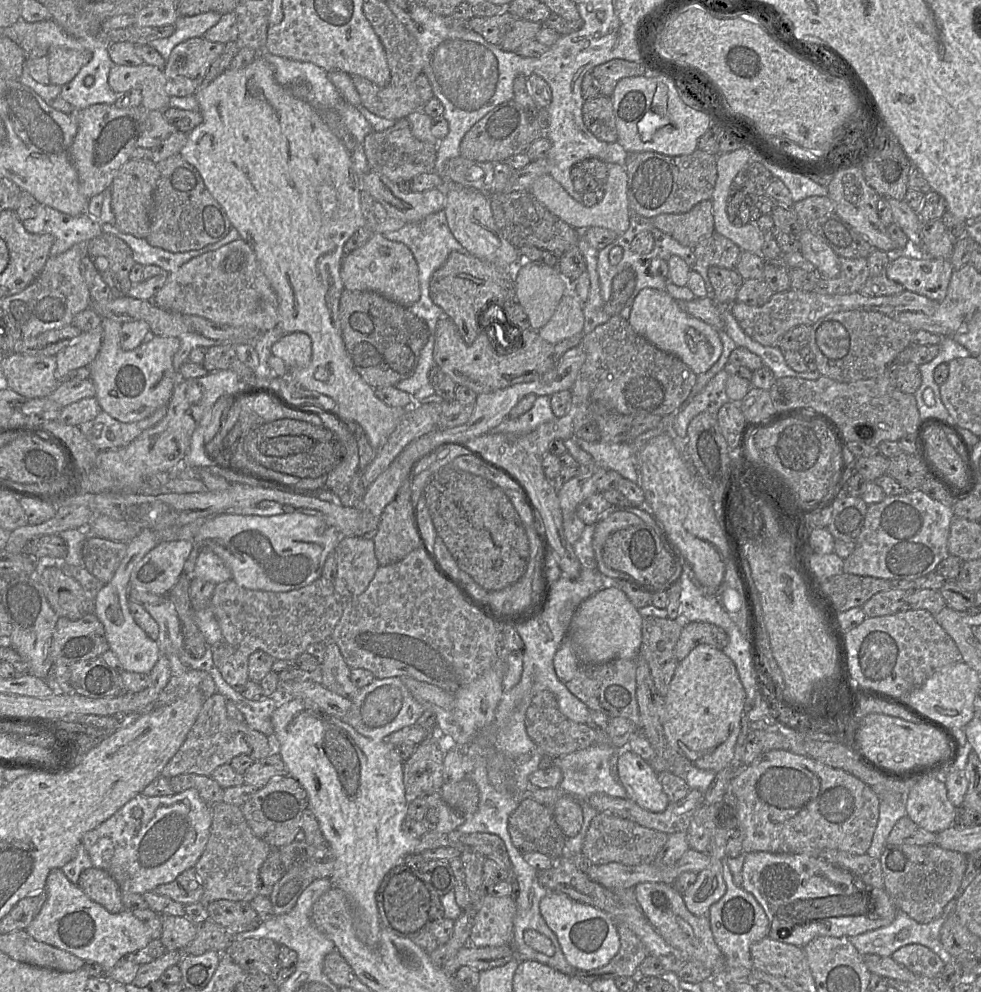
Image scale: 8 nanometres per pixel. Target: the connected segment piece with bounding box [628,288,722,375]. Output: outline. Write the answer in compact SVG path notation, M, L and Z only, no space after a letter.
M642 289L634 299L628 322L636 333L659 350L678 357L696 375L709 370L721 355L722 343L718 331L686 313L665 290Z

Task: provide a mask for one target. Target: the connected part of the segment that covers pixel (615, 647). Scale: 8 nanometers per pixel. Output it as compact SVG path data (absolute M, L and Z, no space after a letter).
M616 587L604 588L582 601L553 658L557 677L566 683L573 679L580 665L603 664L616 659L636 660L642 641L642 620L627 595Z

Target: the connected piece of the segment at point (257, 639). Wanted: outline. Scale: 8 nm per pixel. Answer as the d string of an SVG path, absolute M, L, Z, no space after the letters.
M323 577L299 589L286 592L251 590L239 586L233 579L215 585L210 608L220 626L223 639L247 657L256 650L262 650L276 660L295 660L306 652L310 644L327 642L339 622L345 606L345 599L335 590L334 583Z

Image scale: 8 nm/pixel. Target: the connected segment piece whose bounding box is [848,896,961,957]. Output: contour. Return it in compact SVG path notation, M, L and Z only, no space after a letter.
M954 896L944 908L942 915L927 924L921 924L909 917L908 914L898 911L894 921L886 926L865 933L848 937L856 950L863 956L866 954L875 954L882 957L892 957L892 954L899 948L909 944L923 945L936 953L942 953L940 941L940 929L949 916L955 913L955 908L958 900L961 897Z

